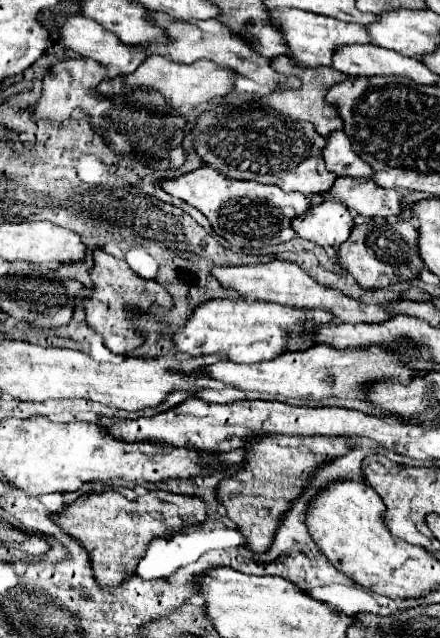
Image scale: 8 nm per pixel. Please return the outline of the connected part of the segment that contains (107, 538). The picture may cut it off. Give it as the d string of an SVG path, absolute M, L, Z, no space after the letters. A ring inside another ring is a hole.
M106 489L102 493L80 495L72 505L66 505L52 517L58 527L82 543L90 557L96 583L108 587L122 583L126 575L134 573L136 563L144 557L152 539L174 533L186 525L202 523L206 519L206 507L196 497L184 497L168 491L148 491L142 499L130 501L114 489Z

